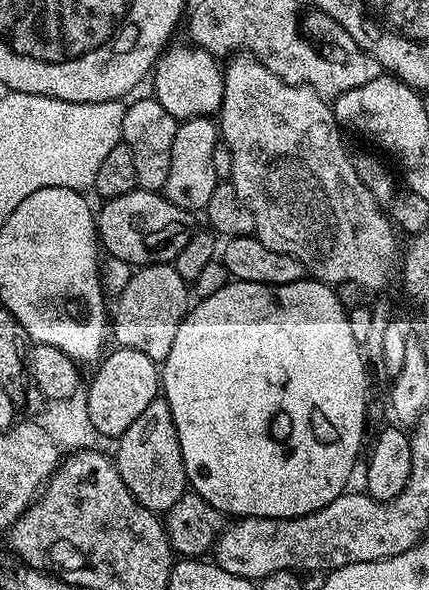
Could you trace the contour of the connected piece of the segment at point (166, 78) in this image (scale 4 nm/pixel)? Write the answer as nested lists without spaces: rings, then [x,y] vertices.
[[[174,44],[163,50],[152,71],[152,82],[154,78],[152,97],[162,105],[164,112],[179,120],[217,115],[224,100],[223,67],[215,55],[209,54],[201,46],[185,45]]]

